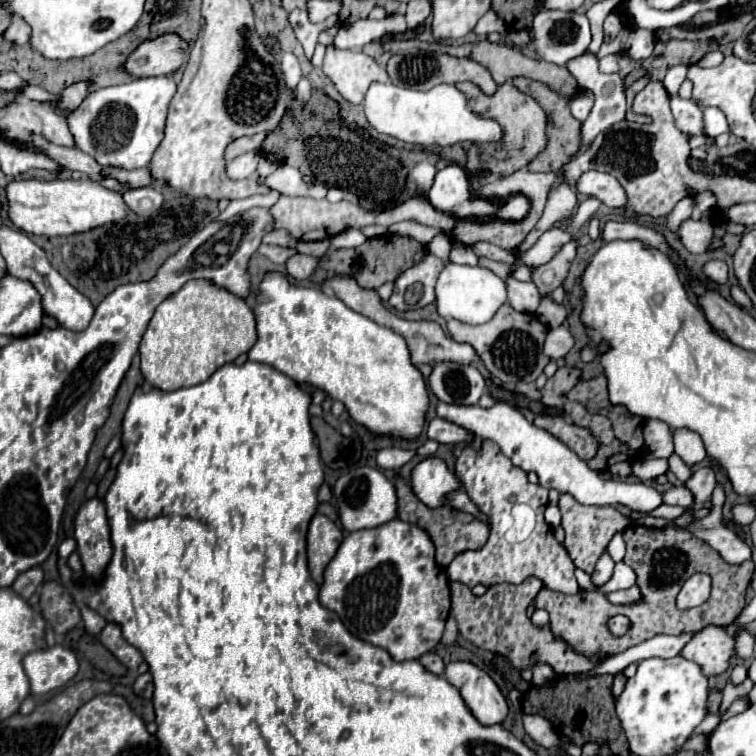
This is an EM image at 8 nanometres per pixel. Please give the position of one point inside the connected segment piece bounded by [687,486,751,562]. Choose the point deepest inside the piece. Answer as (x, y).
(732, 549)

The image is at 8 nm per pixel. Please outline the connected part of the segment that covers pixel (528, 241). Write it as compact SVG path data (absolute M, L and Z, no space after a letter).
M561 184L557 188L553 188L549 192L549 198L547 198L547 206L545 206L545 212L541 216L541 220L537 222L537 226L527 234L525 238L525 244L521 244L521 254L527 252L543 232L547 232L551 228L553 222L557 220L563 220L571 214L573 206L577 202L577 196L575 196L575 190L569 188L567 184Z

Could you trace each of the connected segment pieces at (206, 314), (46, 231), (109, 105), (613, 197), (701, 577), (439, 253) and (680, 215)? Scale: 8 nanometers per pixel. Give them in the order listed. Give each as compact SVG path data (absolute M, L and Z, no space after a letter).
M191 280L155 310L139 348L141 372L145 382L157 390L171 392L195 386L205 382L223 364L249 352L255 342L255 314L245 300L207 280Z
M13 180L5 188L9 200L11 222L27 234L37 236L67 236L85 232L109 222L117 222L127 216L127 206L119 192L107 190L97 182L83 180Z
M169 76L139 78L127 84L91 92L85 102L71 112L69 128L79 150L93 156L101 166L137 170L149 166L155 148L163 140L167 106L177 86Z
M597 170L585 172L577 182L577 190L583 196L597 196L609 208L627 206L625 188L617 182L617 178L613 178L611 174L605 174L605 172L597 172Z
M693 574L683 584L683 588L677 596L677 608L687 610L693 606L701 606L701 602L705 602L709 598L709 586L711 586L711 578L707 574Z
M443 232L435 234L435 236L433 236L433 240L431 240L429 244L427 244L427 248L429 248L429 252L431 252L431 254L435 254L437 258L445 260L445 264L449 262L449 250L451 250L451 240L449 240L449 238L445 238L445 234L443 234Z
M687 196L687 198L683 198L681 202L677 202L677 206L675 206L675 208L671 210L671 214L667 216L667 228L675 232L677 226L679 226L685 218L691 216L691 212L693 212L693 198Z

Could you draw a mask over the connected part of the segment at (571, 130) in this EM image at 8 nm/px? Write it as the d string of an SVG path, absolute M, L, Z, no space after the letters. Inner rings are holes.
M515 78L513 84L525 92L525 94L531 94L545 110L547 114L547 136L549 136L549 144L547 148L531 162L531 170L541 170L541 172L549 172L549 170L557 170L561 166L565 166L575 154L577 150L581 148L581 122L577 122L577 118L571 116L571 110L569 110L569 100L557 92L553 92L551 88L547 88L545 84L541 82L535 82L535 80L529 80L529 78Z

